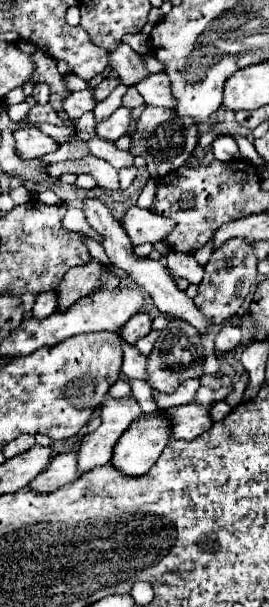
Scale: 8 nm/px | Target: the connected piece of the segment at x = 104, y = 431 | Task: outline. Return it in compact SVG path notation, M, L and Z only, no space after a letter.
M133 396L129 398L105 398L101 404L101 426L87 434L81 440L81 448L77 452L79 470L89 472L95 466L103 466L111 462L113 446L119 436L129 428L131 422L143 416L141 406Z

